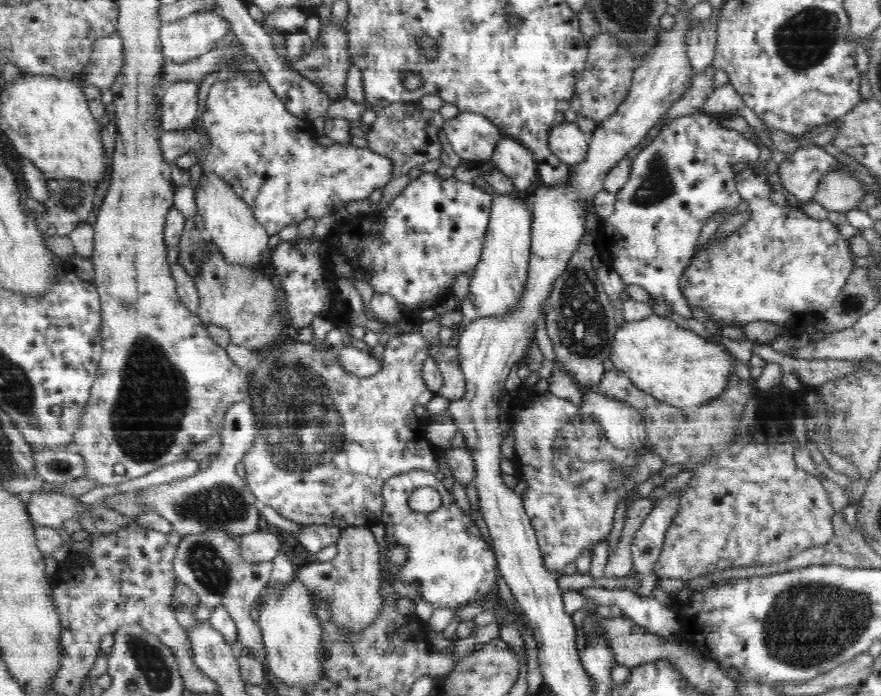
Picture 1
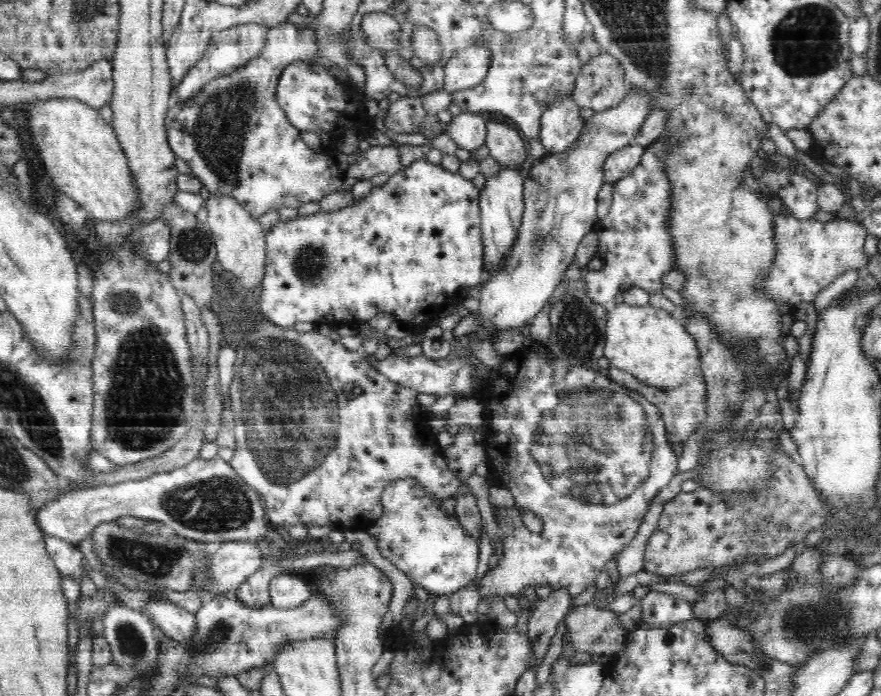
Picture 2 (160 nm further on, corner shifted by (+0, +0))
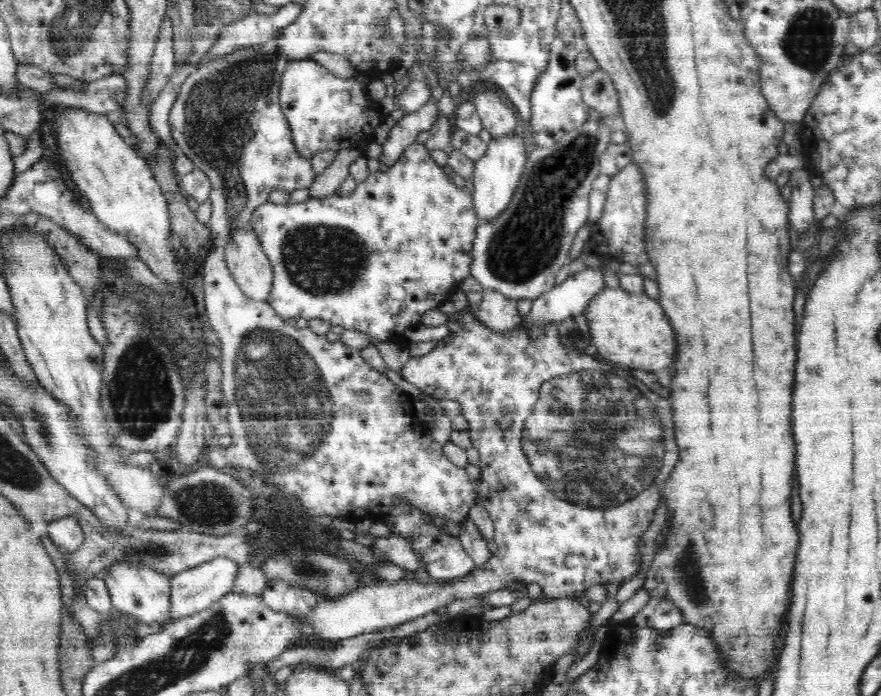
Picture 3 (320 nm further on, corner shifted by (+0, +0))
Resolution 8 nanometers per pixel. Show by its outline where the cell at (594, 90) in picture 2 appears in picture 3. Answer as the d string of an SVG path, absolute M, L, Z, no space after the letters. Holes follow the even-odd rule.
M599 69L583 77L580 91L586 106L597 110L601 115L618 112L620 96L613 80L605 70Z

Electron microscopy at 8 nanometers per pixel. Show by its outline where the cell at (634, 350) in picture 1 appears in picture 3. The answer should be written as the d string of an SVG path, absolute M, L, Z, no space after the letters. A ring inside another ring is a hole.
M604 288L602 294L588 302L584 315L592 344L602 360L614 366L632 367L643 371L662 371L677 360L677 334L662 306L644 294L629 294L621 288Z

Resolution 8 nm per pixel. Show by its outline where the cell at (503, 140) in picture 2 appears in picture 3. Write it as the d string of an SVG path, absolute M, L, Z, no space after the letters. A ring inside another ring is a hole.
M478 89L476 96L474 96L473 103L478 116L481 118L483 128L488 130L492 137L510 136L512 133L521 131L520 120L518 120L516 116L514 108L502 100L502 95L498 95L498 92L494 91L494 89Z

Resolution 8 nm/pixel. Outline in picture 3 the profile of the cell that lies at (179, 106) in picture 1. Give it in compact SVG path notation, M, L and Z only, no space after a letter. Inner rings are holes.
M290 1L278 7L278 12L274 14L252 12L224 26L203 62L276 38L285 26L292 24L300 16L303 6L304 4Z

